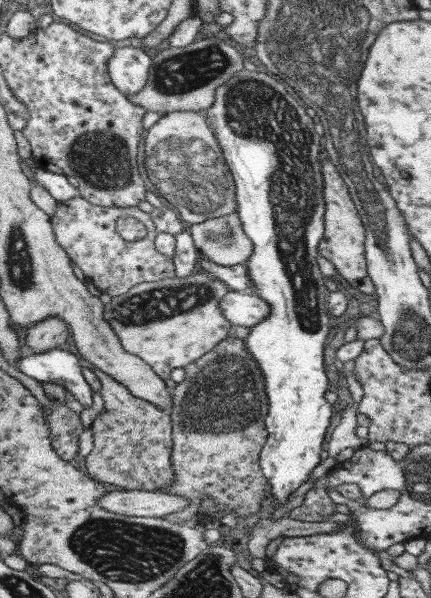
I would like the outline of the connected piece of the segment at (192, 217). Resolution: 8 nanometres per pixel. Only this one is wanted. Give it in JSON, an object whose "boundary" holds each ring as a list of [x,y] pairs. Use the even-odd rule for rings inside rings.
{"boundary":[[[207,110],[203,111],[175,111],[172,113],[166,113],[163,115],[152,127],[147,130],[145,138],[145,153],[147,154],[146,167],[147,169],[141,169],[141,172],[145,172],[145,180],[149,181],[149,191],[151,191],[159,201],[168,209],[173,207],[179,212],[179,217],[191,224],[199,224],[205,222],[210,218],[217,218],[222,216],[231,215],[237,212],[237,199],[236,199],[236,182],[234,181],[233,171],[230,170],[229,164],[225,162],[225,152],[221,151],[221,142],[217,141],[217,133],[213,134],[213,130],[209,128],[209,122],[207,122],[208,113]]]}

